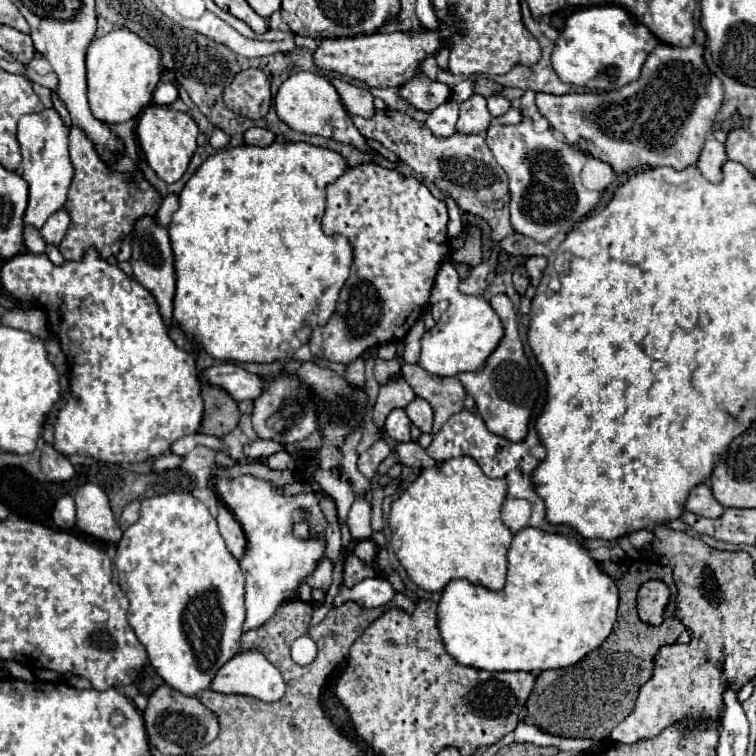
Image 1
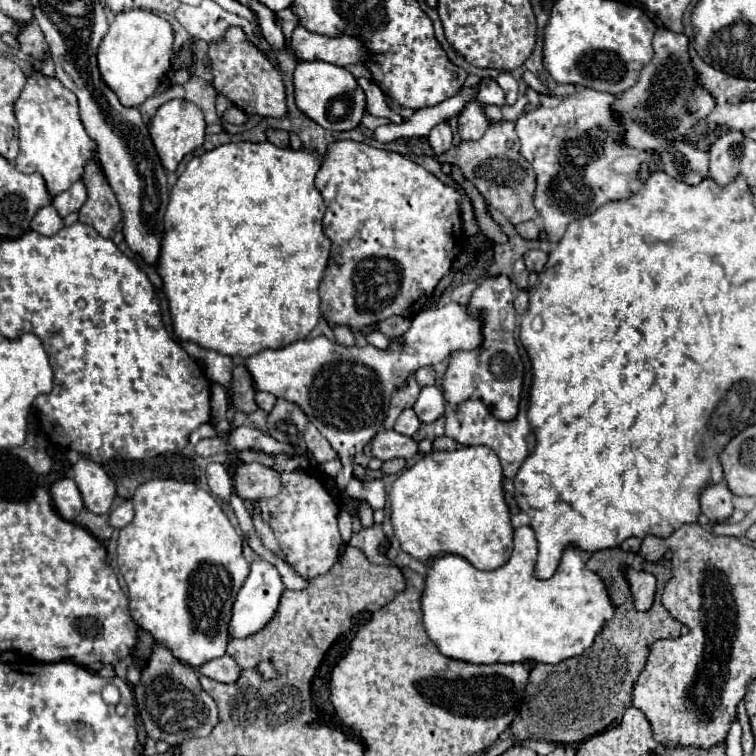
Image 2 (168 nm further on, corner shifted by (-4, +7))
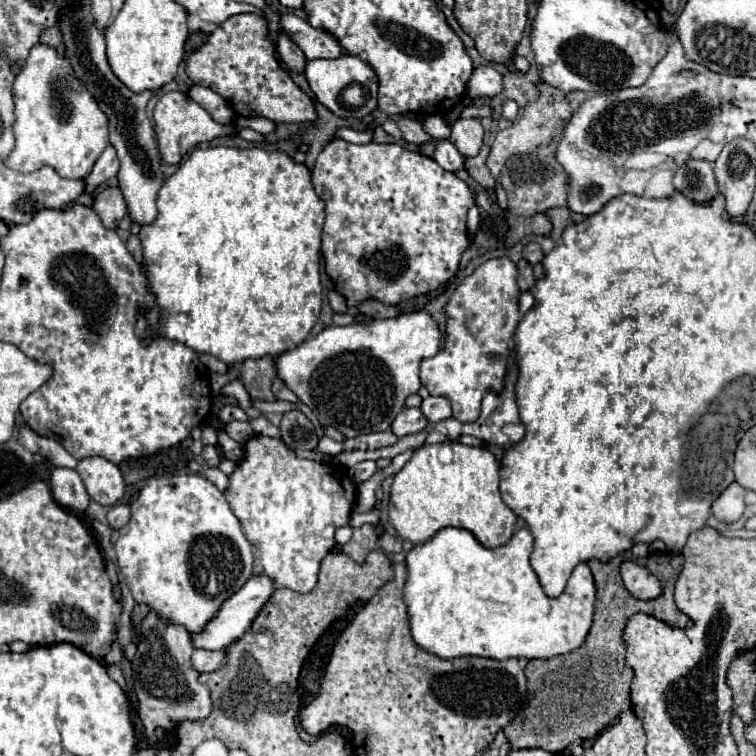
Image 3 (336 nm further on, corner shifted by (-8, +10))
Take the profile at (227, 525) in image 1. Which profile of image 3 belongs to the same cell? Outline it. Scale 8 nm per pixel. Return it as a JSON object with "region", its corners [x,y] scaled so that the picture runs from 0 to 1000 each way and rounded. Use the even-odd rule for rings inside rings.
{"region":[[[269,590],[269,598],[266,598],[266,603],[269,603],[269,608],[279,616],[279,619],[287,619],[287,614],[290,614],[290,598],[287,598],[287,593],[284,590]]]}

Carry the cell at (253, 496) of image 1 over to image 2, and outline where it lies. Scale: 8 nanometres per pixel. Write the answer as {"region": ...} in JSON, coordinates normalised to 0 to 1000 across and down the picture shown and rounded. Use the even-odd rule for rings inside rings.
{"region":[[[327,718],[321,721],[321,734],[324,734],[332,755],[329,755],[329,763],[324,766],[324,771],[311,792],[311,800],[308,800],[308,819],[306,819],[306,829],[303,829],[306,843],[327,843],[327,840],[345,835],[356,824],[356,819],[361,819],[361,813],[369,803],[372,784],[377,782],[372,761],[361,745],[343,737]]]}

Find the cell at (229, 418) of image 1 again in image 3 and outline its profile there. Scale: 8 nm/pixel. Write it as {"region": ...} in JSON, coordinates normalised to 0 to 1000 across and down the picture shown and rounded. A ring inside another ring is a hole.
{"region":[[[361,471],[324,476],[319,481],[319,505],[324,508],[335,529],[353,529],[353,532],[366,529],[364,521],[358,519],[358,505],[364,497],[366,497],[366,487]]]}

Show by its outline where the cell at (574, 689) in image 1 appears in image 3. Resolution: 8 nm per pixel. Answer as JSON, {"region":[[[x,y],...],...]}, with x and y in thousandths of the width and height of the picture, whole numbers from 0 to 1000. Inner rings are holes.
{"region":[[[829,728],[813,735],[808,743],[782,741],[779,751],[784,757],[787,778],[790,778],[784,828],[769,857],[747,868],[731,868],[726,873],[697,876],[694,894],[697,894],[700,926],[694,934],[694,947],[681,950],[665,963],[673,984],[684,992],[687,989],[718,989],[718,992],[731,989],[731,997],[739,997],[761,976],[779,979],[792,974],[816,950],[816,944],[835,937],[832,905],[837,897],[837,886],[827,878],[827,852],[824,852],[821,836],[837,812],[853,810],[896,831],[906,831],[911,823],[911,815],[906,815],[890,794],[893,767],[903,751],[901,733],[885,733],[885,735],[861,733],[853,741],[845,741],[843,735],[837,735],[835,728]],[[827,741],[837,741],[858,751],[874,767],[877,788],[882,788],[882,796],[851,796],[851,794],[843,794],[840,788],[832,788],[832,780],[827,778],[827,772],[821,772],[821,759],[819,759],[819,749]]]}

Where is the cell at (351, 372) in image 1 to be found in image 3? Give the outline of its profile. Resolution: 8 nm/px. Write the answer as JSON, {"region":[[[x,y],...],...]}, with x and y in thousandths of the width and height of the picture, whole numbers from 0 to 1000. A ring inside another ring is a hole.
{"region":[[[443,381],[435,384],[435,399],[438,399],[438,407],[440,407],[443,413],[459,413],[456,394],[454,394],[448,386],[443,386]]]}

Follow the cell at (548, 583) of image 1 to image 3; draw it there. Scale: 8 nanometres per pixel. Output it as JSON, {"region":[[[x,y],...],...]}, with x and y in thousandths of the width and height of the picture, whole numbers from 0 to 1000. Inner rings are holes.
{"region":[[[602,696],[583,698],[565,717],[546,722],[536,735],[538,767],[533,778],[533,794],[538,799],[546,849],[567,865],[583,870],[639,868],[652,873],[731,870],[766,857],[774,849],[774,841],[784,823],[784,759],[779,757],[776,746],[766,746],[758,754],[745,786],[739,791],[726,791],[721,788],[710,759],[700,746],[702,730],[705,709],[697,698],[684,701],[671,720],[657,725],[639,722],[626,704]]]}

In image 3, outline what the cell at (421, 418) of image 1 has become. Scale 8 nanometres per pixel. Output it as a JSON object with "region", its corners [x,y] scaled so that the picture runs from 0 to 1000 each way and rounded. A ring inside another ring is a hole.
{"region":[[[567,524],[560,529],[557,534],[557,545],[562,548],[562,553],[570,558],[570,561],[578,561],[583,556],[591,556],[597,553],[597,534],[591,526],[583,526],[583,524]]]}

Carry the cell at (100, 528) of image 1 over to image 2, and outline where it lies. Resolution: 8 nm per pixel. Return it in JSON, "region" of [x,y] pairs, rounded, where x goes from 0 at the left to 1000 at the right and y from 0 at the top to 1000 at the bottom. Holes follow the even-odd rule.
{"region":[[[104,607],[97,615],[97,631],[112,671],[126,681],[139,681],[152,660],[152,639],[134,620],[134,615],[118,607]]]}

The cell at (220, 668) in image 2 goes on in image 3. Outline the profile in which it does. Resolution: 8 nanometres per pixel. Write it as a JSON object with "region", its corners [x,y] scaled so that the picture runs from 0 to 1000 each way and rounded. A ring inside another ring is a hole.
{"region":[[[258,860],[253,868],[255,886],[261,889],[282,889],[287,886],[298,873],[295,862],[276,862],[276,860]]]}

